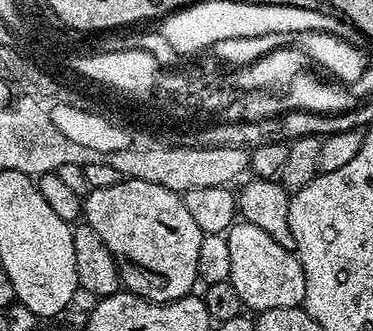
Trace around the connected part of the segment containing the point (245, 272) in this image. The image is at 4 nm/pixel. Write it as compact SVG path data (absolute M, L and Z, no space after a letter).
M245 222L231 224L225 238L228 254L232 258L230 284L236 286L236 294L240 294L243 305L251 313L261 314L301 305L304 298L304 270L294 252L284 250L284 246L279 246L269 234L264 234L260 226Z

